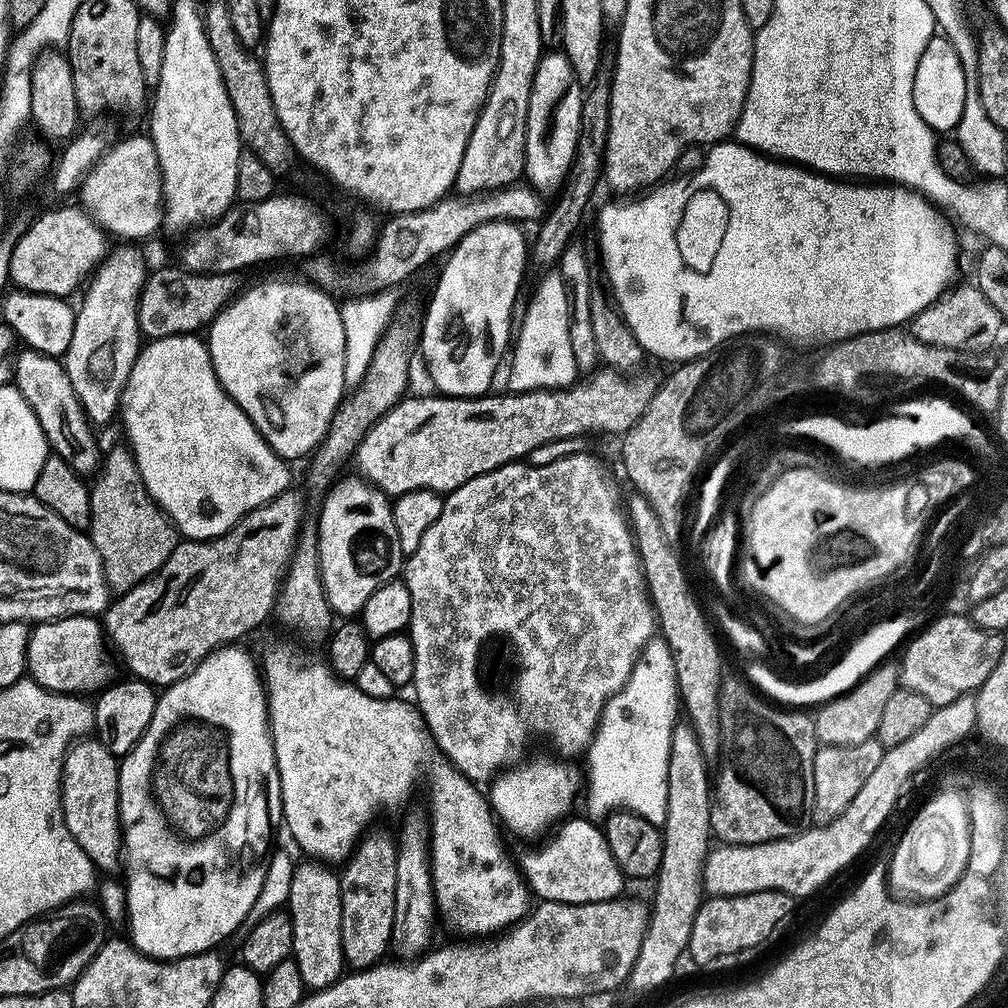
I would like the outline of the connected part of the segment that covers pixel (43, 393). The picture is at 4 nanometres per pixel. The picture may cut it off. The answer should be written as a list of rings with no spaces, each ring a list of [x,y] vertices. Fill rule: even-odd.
[[[24,350],[18,356],[14,360],[14,387],[26,398],[30,410],[34,410],[44,437],[48,440],[49,449],[66,460],[75,472],[95,473],[102,463],[102,447],[96,441],[97,429],[84,413],[78,394],[74,394],[74,386],[63,363],[57,357],[47,356],[45,352]]]

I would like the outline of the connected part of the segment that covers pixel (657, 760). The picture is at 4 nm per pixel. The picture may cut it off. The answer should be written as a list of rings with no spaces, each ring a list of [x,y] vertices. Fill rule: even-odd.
[[[653,638],[648,641],[647,646],[640,652],[640,656],[636,660],[634,670],[630,674],[630,678],[624,683],[624,688],[620,692],[616,692],[608,699],[608,703],[604,705],[604,712],[600,715],[600,725],[596,728],[596,735],[592,738],[592,743],[587,749],[588,756],[588,776],[586,772],[586,796],[588,792],[588,812],[587,815],[592,818],[604,818],[609,813],[617,810],[632,812],[634,815],[640,815],[642,818],[649,820],[650,823],[660,826],[663,825],[666,818],[667,806],[667,760],[671,752],[671,734],[674,725],[672,718],[672,696],[674,700],[674,689],[676,688],[676,671],[672,665],[672,652],[668,649],[668,643],[662,638]]]

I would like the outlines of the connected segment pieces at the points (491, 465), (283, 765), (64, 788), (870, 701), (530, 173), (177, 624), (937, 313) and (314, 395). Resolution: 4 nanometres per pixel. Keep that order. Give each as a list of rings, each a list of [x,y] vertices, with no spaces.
[[[614,370],[600,371],[585,384],[571,388],[509,391],[508,396],[405,395],[356,447],[355,471],[388,498],[414,490],[447,494],[503,464],[531,457],[528,455],[543,444],[587,432],[629,432],[648,408],[658,380],[636,374],[631,377],[632,384],[627,384],[627,379]]]
[[[276,644],[268,653],[262,656],[262,679],[265,689],[268,693],[268,727],[272,729],[272,745],[276,755],[276,769],[280,775],[280,801],[282,802],[282,824],[288,827],[290,835],[296,839],[298,847],[304,851],[305,857],[321,862],[327,862],[329,865],[336,866],[341,862],[347,861],[352,854],[352,849],[356,847],[361,836],[365,835],[366,827],[364,823],[372,820],[379,814],[383,808],[396,808],[412,792],[412,787],[416,784],[419,776],[425,776],[428,779],[428,796],[432,799],[432,820],[430,816],[430,863],[432,865],[432,889],[436,895],[436,907],[442,920],[449,924],[456,932],[461,932],[464,938],[488,938],[493,934],[503,933],[520,923],[530,911],[530,889],[514,860],[504,853],[504,844],[500,841],[501,829],[498,827],[497,817],[492,811],[492,806],[487,795],[484,796],[475,788],[473,783],[464,773],[458,771],[449,760],[444,759],[444,753],[436,747],[436,741],[432,739],[432,734],[424,722],[420,709],[415,703],[407,704],[404,700],[397,698],[374,698],[362,694],[347,680],[339,680],[332,673],[327,663],[311,660],[310,657],[302,657],[299,652],[291,648],[288,644]]]
[[[81,738],[71,744],[64,755],[64,769],[60,775],[60,809],[66,822],[66,830],[82,846],[84,853],[92,860],[101,873],[112,874],[122,864],[122,833],[120,831],[120,811],[118,810],[118,786],[120,766],[118,758],[98,738]]]
[[[883,662],[877,664],[867,676],[861,678],[849,692],[835,696],[819,705],[815,713],[816,739],[821,745],[833,744],[846,746],[847,744],[861,744],[873,739],[878,730],[878,722],[882,720],[882,710],[886,702],[890,702],[890,694],[898,690],[898,668],[895,663]]]
[[[541,55],[530,86],[530,106],[526,110],[526,154],[523,179],[536,192],[547,194],[563,185],[576,160],[580,119],[585,89],[576,79],[567,56]]]
[[[285,490],[243,516],[226,534],[209,540],[181,539],[174,554],[134,590],[123,593],[109,603],[102,623],[111,647],[120,651],[133,677],[153,686],[167,686],[190,674],[202,661],[221,646],[232,646],[247,632],[260,628],[273,615],[276,596],[292,552],[297,547],[304,520],[304,500],[293,490]]]
[[[969,282],[961,288],[949,287],[933,304],[926,306],[910,321],[910,331],[918,342],[926,342],[930,346],[942,346],[950,350],[963,352],[986,352],[993,347],[992,343],[1000,336],[1000,327],[1005,327],[1006,321],[998,310],[987,301],[986,295]]]
[[[264,280],[245,292],[243,289],[216,315],[206,335],[208,352],[220,385],[251,418],[266,443],[288,462],[315,452],[346,395],[346,330],[342,326],[340,304],[332,301],[325,289],[301,280]]]

